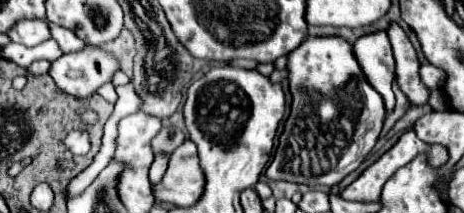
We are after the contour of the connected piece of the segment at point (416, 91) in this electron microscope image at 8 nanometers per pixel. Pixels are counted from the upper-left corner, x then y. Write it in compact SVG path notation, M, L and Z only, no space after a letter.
M391 22L391 26L387 28L387 34L389 34L391 46L393 46L393 54L395 54L395 62L397 62L397 78L399 78L401 90L409 96L413 106L425 104L429 100L429 88L419 78L419 58L415 54L413 44L409 42L407 34L403 32L403 28L397 22Z

